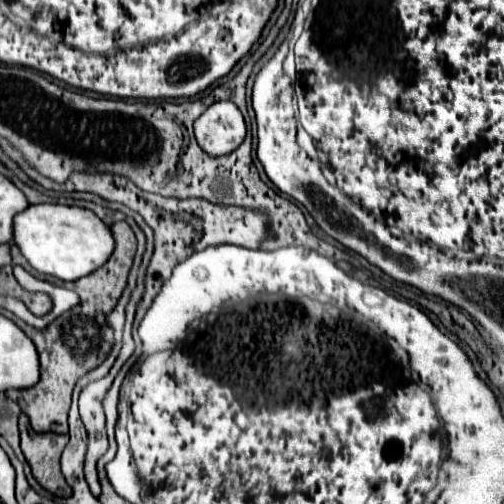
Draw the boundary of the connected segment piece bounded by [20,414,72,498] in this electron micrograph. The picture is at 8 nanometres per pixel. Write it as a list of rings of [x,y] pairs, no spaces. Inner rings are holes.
[[[20,414],[20,438],[22,438],[22,452],[38,484],[56,496],[68,498],[72,494],[72,488],[66,484],[60,472],[60,456],[64,446],[68,444],[68,436],[38,434],[32,430],[28,416]]]

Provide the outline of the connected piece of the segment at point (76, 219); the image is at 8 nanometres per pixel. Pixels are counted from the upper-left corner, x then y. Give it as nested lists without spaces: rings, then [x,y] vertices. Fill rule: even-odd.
[[[34,204],[14,218],[14,242],[26,260],[42,274],[60,280],[78,280],[92,274],[114,252],[114,236],[92,210],[64,204]]]

